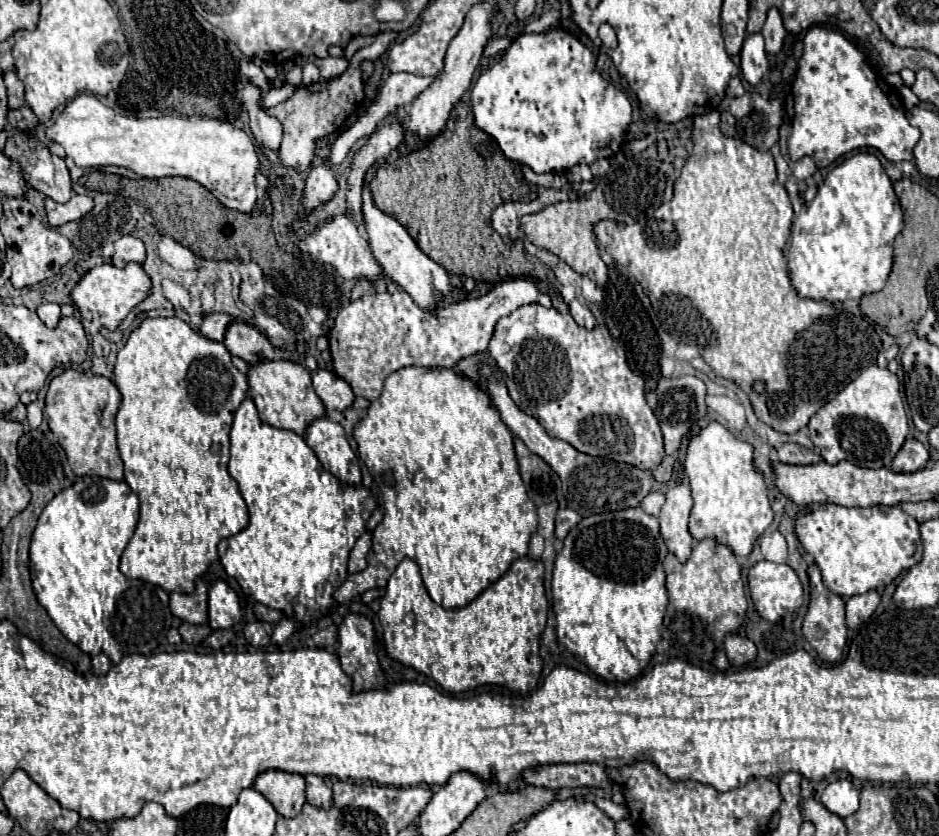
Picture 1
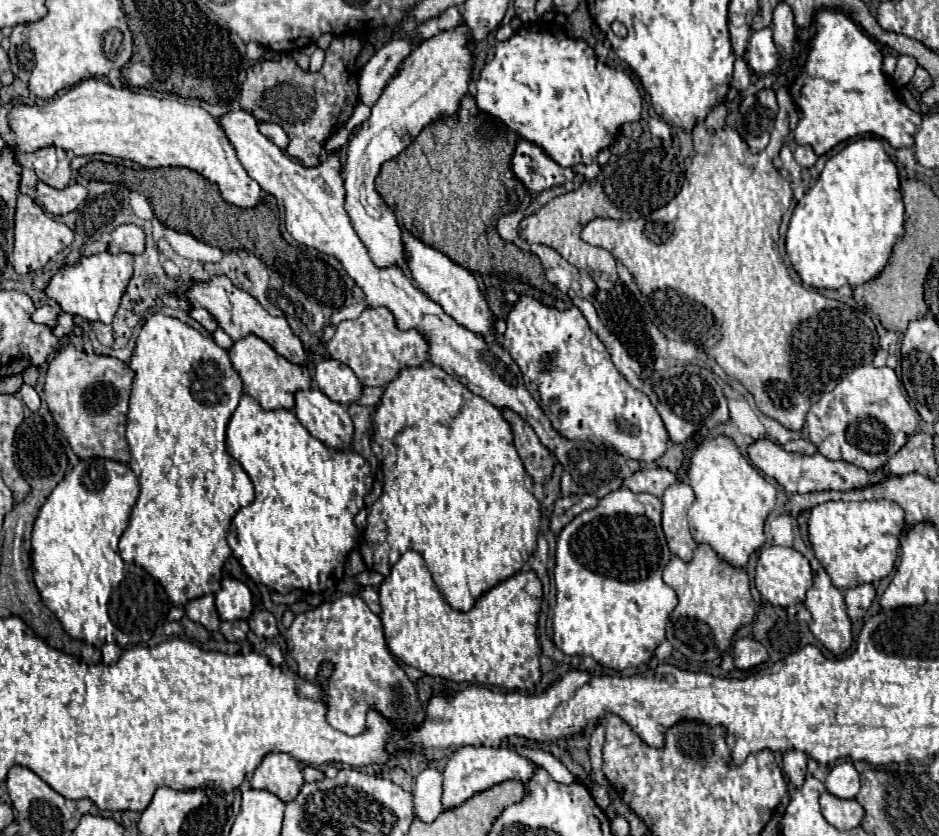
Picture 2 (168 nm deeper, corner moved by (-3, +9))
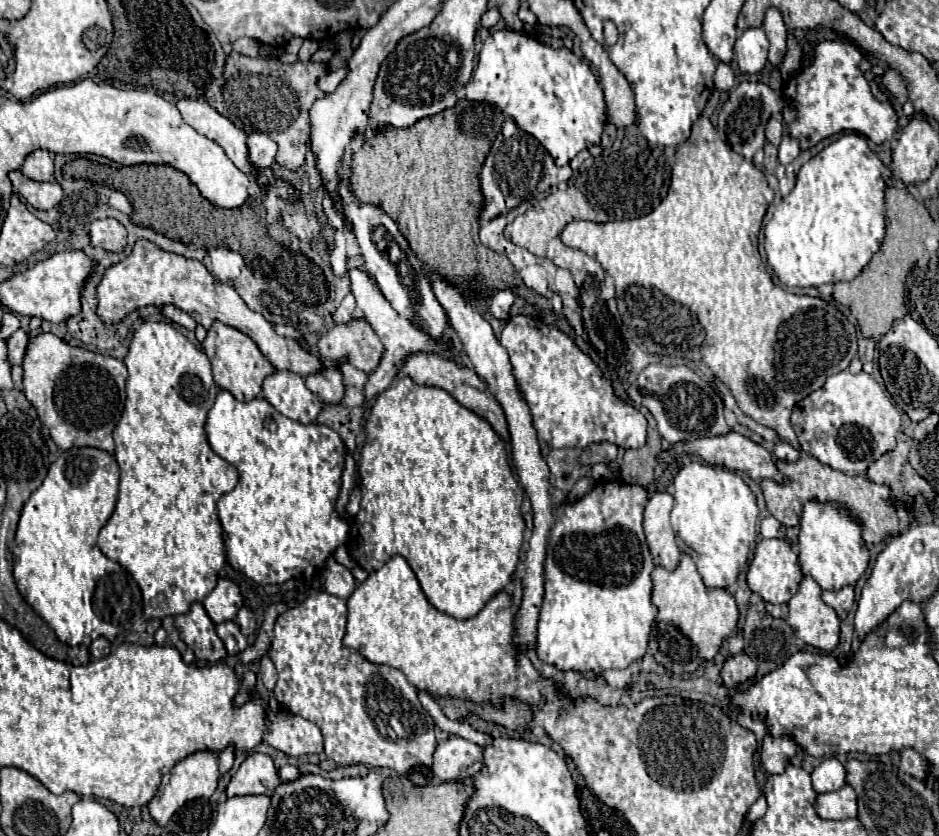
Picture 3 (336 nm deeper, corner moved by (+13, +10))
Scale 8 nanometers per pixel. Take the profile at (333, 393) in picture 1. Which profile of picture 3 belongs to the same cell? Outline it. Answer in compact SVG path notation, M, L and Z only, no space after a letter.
M324 368L318 374L306 376L306 386L308 390L312 390L318 398L322 398L320 402L324 404L340 404L344 398L344 382L342 382L342 374L336 368Z

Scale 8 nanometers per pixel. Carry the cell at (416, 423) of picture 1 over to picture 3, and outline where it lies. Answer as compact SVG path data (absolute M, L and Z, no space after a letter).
M400 378L392 388L382 392L376 398L376 404L372 406L370 418L366 422L366 444L360 454L360 464L358 464L358 476L360 476L360 490L362 490L362 502L360 502L360 512L354 516L354 522L348 532L348 542L346 548L350 548L350 556L358 562L358 565L368 573L382 568L392 556L402 556L414 570L426 598L444 614L454 616L458 620L466 620L476 616L490 598L494 598L500 590L506 588L510 582L516 564L520 560L520 548L524 542L524 518L522 518L521 504L524 500L524 490L520 482L512 476L510 466L508 466L508 454L504 458L504 440L494 432L494 428L474 414L472 410L464 408L458 404L446 390L434 388L434 386L420 386L412 378Z

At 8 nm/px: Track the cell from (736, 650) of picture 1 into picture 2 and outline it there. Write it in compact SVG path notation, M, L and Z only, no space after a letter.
M750 637L736 639L732 655L734 655L734 663L738 669L750 669L750 667L756 667L768 659L764 645Z

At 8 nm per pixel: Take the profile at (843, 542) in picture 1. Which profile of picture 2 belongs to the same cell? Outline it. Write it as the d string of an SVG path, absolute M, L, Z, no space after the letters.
M828 501L816 505L808 519L808 539L812 543L816 559L824 565L832 583L838 589L850 589L862 583L884 579L894 569L900 547L900 533L904 533L904 509L894 501Z

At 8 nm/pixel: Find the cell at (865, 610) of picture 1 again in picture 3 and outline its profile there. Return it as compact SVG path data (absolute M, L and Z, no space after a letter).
M846 586L838 592L822 592L822 600L836 610L840 620L844 620L848 616L850 608L854 606L854 588Z

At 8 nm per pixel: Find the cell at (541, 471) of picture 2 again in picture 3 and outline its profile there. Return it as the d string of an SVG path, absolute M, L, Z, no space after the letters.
M416 352L416 356L408 356L404 360L404 368L400 368L400 376L410 376L416 384L424 386L438 386L446 390L450 396L454 396L464 408L470 408L474 414L482 416L484 420L490 422L490 426L504 438L508 440L508 424L504 418L504 412L500 404L496 402L494 394L488 390L486 382L468 366L456 364L454 360L444 360L444 356L436 356L434 352Z

